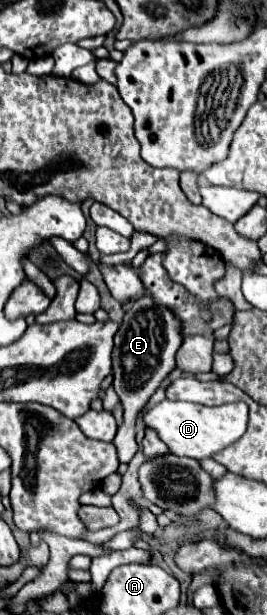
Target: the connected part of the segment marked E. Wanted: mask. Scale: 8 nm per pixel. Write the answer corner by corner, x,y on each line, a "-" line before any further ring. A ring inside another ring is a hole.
145,295
143,299
127,307
123,323
115,333
115,349
113,349
113,373
115,373
113,387
125,407
125,423
113,439
121,463
129,463
137,451
135,443
137,415
147,403
147,399
161,385
161,381
175,369
175,353
179,345
181,345
179,323
175,323
175,315
171,315
167,307
155,305
151,295

